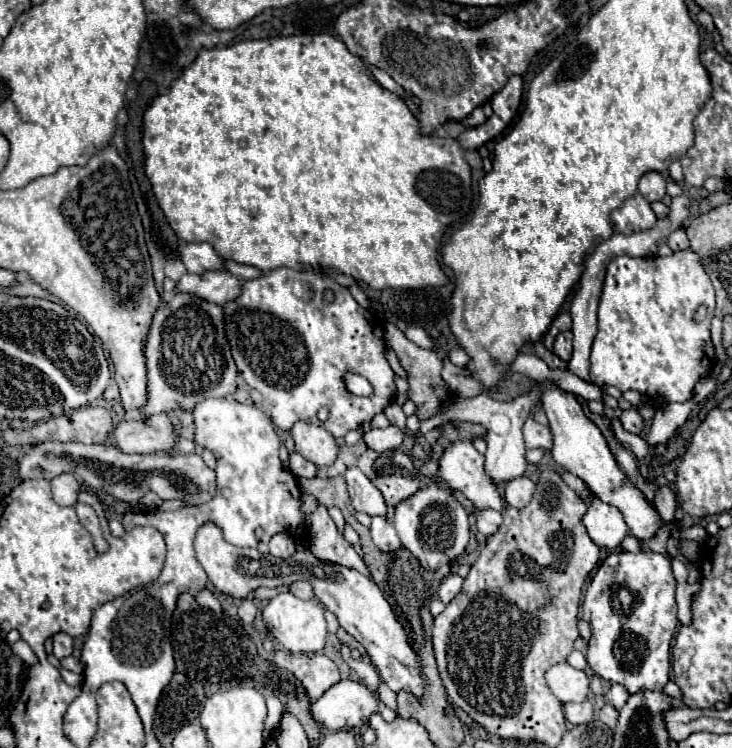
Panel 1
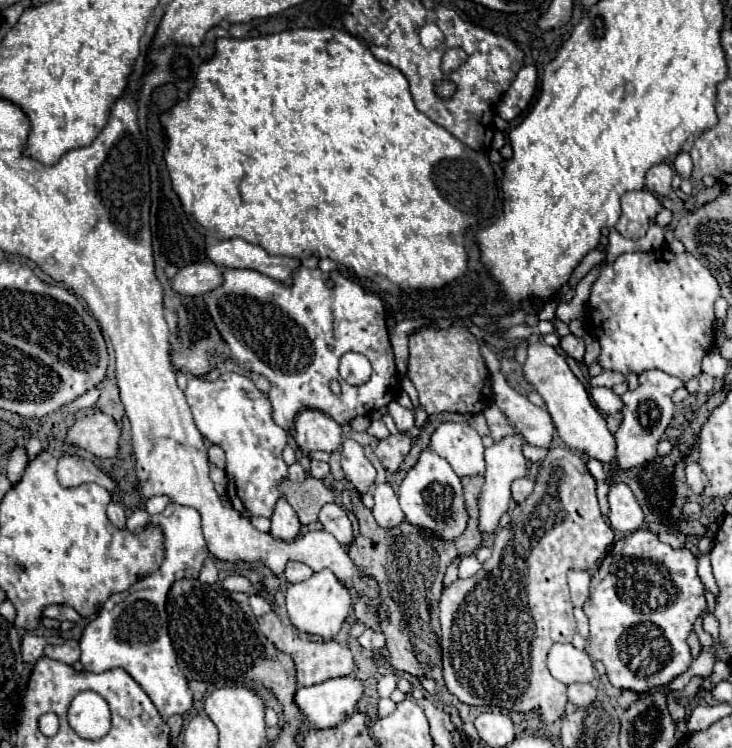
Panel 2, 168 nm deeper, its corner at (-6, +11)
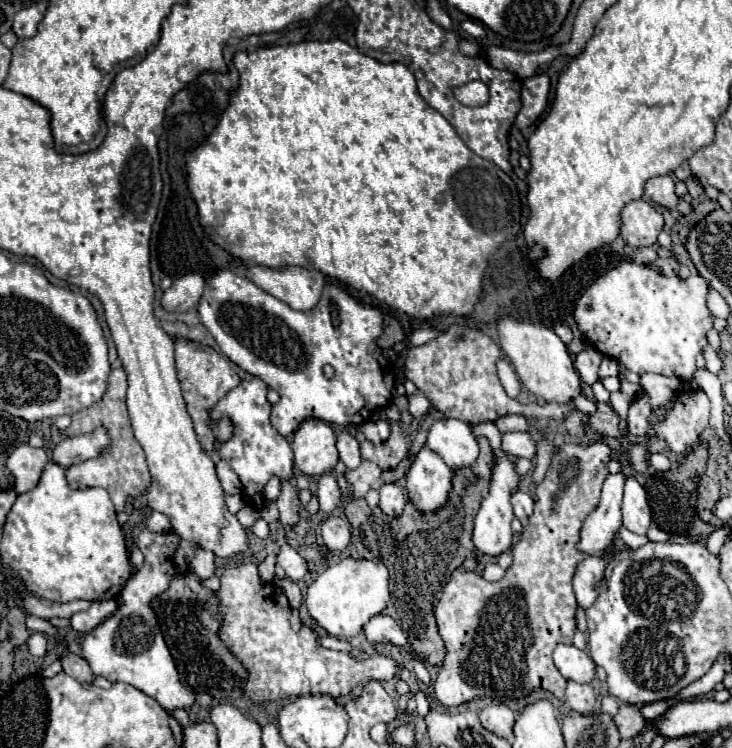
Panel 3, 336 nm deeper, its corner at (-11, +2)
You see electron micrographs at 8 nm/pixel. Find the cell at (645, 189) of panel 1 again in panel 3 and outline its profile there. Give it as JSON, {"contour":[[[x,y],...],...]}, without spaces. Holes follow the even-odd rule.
{"contour":[[[656,176],[650,178],[644,186],[644,194],[642,198],[650,204],[658,204],[664,206],[668,210],[676,208],[678,204],[678,196],[674,192],[674,178],[672,176]]]}

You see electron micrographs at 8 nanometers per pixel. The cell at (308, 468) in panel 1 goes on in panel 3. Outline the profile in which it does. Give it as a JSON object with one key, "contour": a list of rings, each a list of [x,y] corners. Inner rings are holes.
{"contour":[[[320,476],[320,480],[318,480],[320,512],[332,514],[338,508],[340,498],[342,498],[342,492],[340,492],[340,486],[336,484],[336,480],[332,480],[330,476]]]}

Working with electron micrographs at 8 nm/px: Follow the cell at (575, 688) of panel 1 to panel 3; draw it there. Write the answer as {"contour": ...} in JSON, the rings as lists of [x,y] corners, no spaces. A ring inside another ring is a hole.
{"contour":[[[572,644],[556,646],[554,664],[566,680],[574,680],[574,682],[588,684],[594,680],[596,674],[596,664],[592,662],[592,658],[584,650],[578,650]]]}

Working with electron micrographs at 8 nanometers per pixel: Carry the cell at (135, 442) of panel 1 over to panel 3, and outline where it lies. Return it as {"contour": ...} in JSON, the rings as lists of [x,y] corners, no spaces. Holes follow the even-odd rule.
{"contour":[[[104,428],[92,434],[76,436],[76,438],[64,438],[52,452],[52,460],[64,468],[78,464],[88,458],[96,458],[106,446],[110,444],[110,438]]]}

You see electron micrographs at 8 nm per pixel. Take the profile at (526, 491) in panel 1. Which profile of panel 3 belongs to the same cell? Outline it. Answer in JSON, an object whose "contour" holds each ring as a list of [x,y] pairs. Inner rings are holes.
{"contour":[[[520,490],[512,494],[512,508],[514,508],[514,516],[518,520],[528,518],[532,514],[532,506],[534,506],[534,500],[530,498],[530,494],[520,492]]]}

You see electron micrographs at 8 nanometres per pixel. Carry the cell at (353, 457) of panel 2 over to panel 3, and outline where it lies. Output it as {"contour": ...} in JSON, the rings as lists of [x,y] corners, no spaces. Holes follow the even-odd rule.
{"contour":[[[338,432],[336,434],[336,448],[340,454],[340,460],[346,464],[346,468],[358,468],[362,462],[360,456],[360,446],[358,440],[354,436],[350,436],[348,432]]]}

